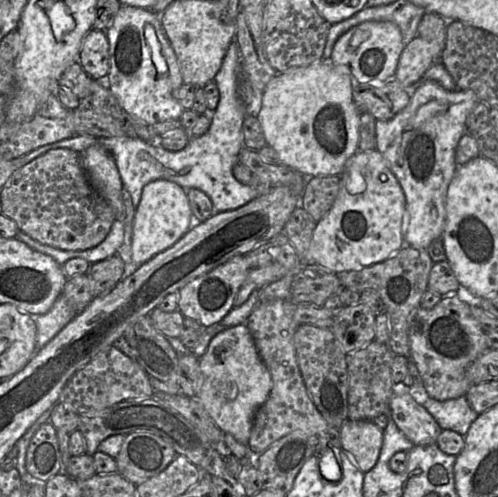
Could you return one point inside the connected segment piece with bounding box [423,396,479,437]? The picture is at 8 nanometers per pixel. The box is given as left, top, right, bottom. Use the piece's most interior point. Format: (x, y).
(457, 415)

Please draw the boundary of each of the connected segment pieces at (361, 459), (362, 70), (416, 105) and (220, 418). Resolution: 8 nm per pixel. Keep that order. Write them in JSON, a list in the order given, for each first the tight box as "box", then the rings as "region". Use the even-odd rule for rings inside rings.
[{"box":[340,420,383,473],"region":[[[347,420],[340,428],[342,450],[351,456],[358,468],[367,473],[377,463],[383,430],[370,420]]]},{"box":[330,21,404,83],"region":[[[367,21],[349,29],[335,42],[330,56],[333,65],[346,65],[359,83],[384,82],[395,76],[404,41],[398,26],[389,21]]]},{"box":[375,79,479,249],"region":[[[421,79],[403,110],[389,120],[375,119],[375,149],[383,155],[405,194],[409,224],[404,241],[412,248],[428,249],[434,240],[443,236],[446,221],[446,193],[458,168],[455,160],[456,148],[460,138],[467,133],[467,117],[479,102],[479,98],[472,90],[448,91],[435,81]]]},{"box":[198,324,272,445],"region":[[[246,324],[227,328],[215,335],[198,361],[201,372],[198,401],[224,433],[247,445],[254,415],[269,396],[272,378]]]}]

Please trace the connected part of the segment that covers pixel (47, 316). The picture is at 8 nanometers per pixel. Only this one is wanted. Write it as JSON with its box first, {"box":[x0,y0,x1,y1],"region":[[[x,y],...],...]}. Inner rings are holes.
{"box":[31,294,78,349],"region":[[[61,294],[47,313],[31,315],[37,325],[38,349],[52,340],[78,314],[69,300]]]}

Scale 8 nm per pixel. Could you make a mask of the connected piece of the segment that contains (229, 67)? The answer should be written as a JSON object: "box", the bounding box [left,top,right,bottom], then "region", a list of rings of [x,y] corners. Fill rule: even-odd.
{"box":[43,39,258,212],"region":[[[236,39],[227,50],[222,66],[214,78],[219,89],[219,102],[213,111],[209,130],[200,137],[191,137],[188,144],[180,151],[169,151],[163,146],[153,146],[135,135],[118,137],[94,137],[89,135],[74,135],[67,139],[43,146],[46,152],[50,149],[68,148],[83,153],[95,143],[101,144],[113,156],[124,189],[132,198],[136,208],[140,202],[144,186],[156,179],[165,179],[185,188],[197,188],[205,192],[211,199],[214,212],[235,210],[253,199],[258,194],[249,184],[236,180],[232,170],[239,163],[239,153],[244,148],[242,124],[247,115],[247,106],[238,93],[242,74],[242,59]]]}

